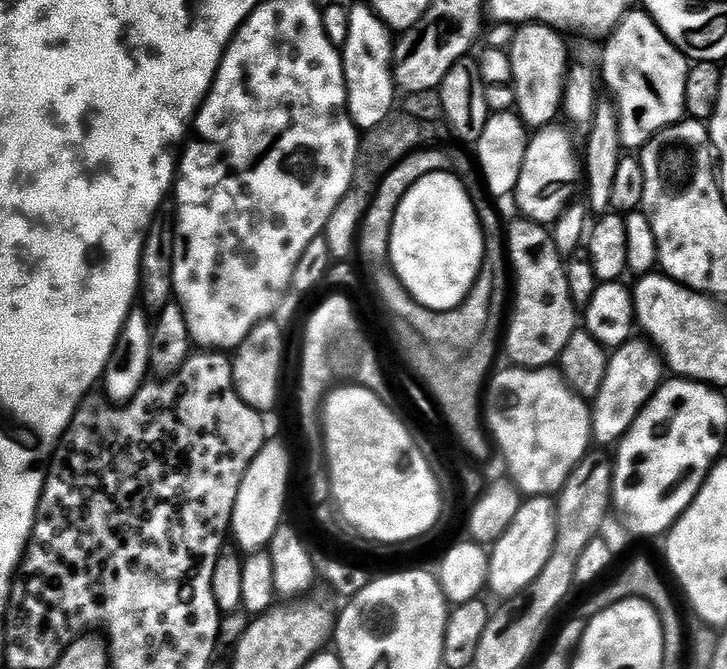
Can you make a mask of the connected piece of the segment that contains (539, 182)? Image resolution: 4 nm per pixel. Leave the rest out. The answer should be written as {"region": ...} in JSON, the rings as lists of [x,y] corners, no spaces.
{"region":[[[556,127],[539,129],[529,139],[526,158],[522,162],[522,174],[514,193],[514,201],[520,207],[519,215],[545,226],[555,225],[559,220],[565,206],[573,199],[572,187],[576,184],[578,174],[581,175],[582,172],[571,138]]]}

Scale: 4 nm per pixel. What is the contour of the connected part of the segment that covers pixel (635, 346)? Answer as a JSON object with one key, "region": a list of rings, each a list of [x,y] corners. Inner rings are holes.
{"region":[[[639,339],[629,340],[622,347],[615,349],[609,357],[602,389],[592,402],[592,434],[597,445],[619,443],[636,421],[641,409],[663,383],[664,364],[661,357],[647,341]]]}

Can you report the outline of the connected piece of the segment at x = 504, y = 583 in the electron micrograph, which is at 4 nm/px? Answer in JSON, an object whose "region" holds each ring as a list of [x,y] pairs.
{"region":[[[534,496],[525,499],[520,505],[518,514],[514,514],[514,522],[510,522],[510,526],[506,530],[506,534],[502,534],[502,538],[491,545],[490,555],[488,557],[488,582],[487,587],[492,588],[492,592],[496,596],[504,596],[500,598],[511,598],[519,596],[529,588],[540,574],[542,568],[550,562],[552,551],[554,550],[554,538],[556,537],[556,504],[547,496]]]}

